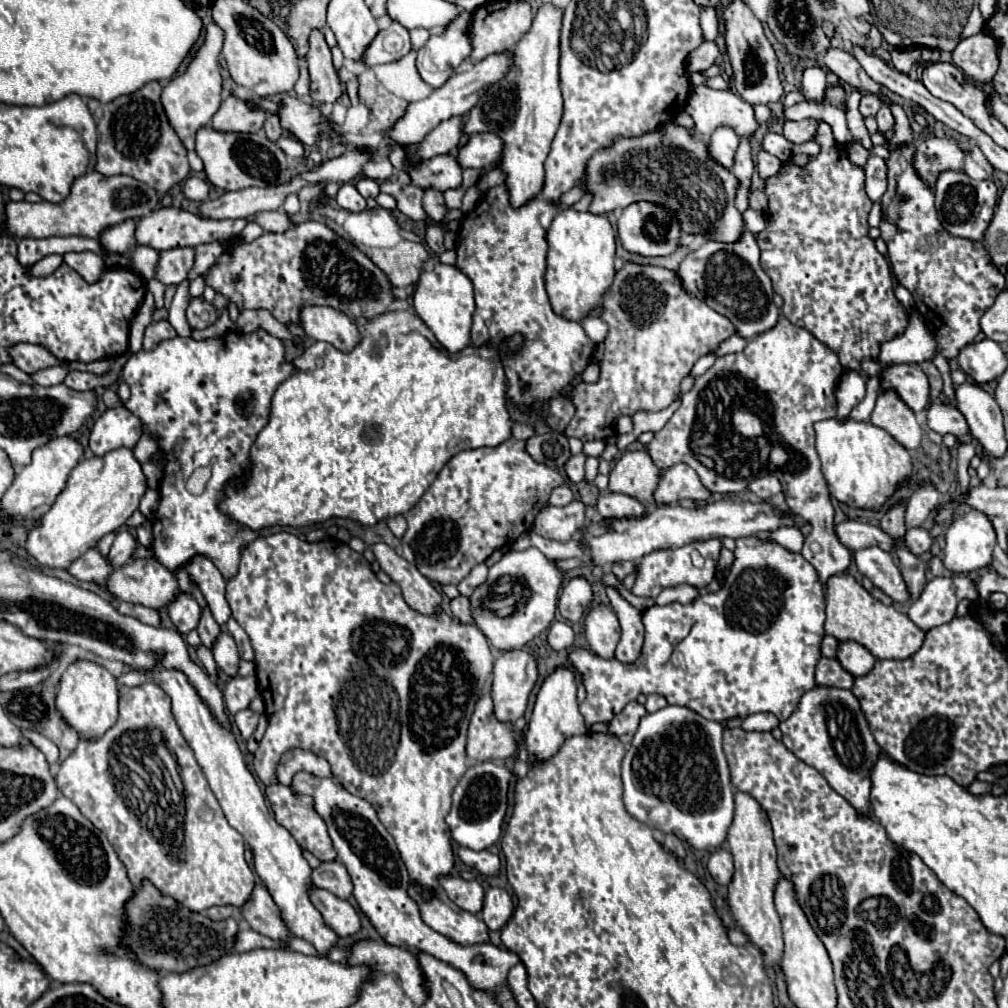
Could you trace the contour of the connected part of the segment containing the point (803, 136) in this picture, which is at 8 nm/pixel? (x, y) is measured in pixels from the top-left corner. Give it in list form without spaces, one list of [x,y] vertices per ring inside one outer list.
[[[807,118],[801,122],[785,120],[783,136],[787,140],[791,140],[793,144],[805,144],[817,136],[817,128],[819,128],[819,120],[815,120],[815,118]]]

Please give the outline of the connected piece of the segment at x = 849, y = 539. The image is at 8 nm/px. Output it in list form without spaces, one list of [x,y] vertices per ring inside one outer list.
[[[845,520],[835,526],[835,534],[843,546],[849,550],[863,550],[869,546],[879,546],[885,552],[893,550],[893,540],[877,526],[857,522],[857,520]]]

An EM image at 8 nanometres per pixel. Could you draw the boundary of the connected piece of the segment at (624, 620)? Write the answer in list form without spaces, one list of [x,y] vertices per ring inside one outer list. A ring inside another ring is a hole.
[[[607,588],[607,596],[609,596],[611,606],[621,622],[621,642],[617,646],[615,658],[621,662],[635,662],[637,656],[641,654],[641,646],[643,646],[641,612],[635,606],[631,606],[613,588]]]

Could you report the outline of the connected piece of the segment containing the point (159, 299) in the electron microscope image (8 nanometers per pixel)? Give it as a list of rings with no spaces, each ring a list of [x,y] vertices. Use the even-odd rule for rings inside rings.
[[[155,278],[149,282],[149,290],[151,290],[153,296],[155,296],[155,306],[157,306],[157,310],[163,308],[163,294],[165,294],[163,288],[165,288],[165,286],[163,286],[161,282],[157,282]]]

